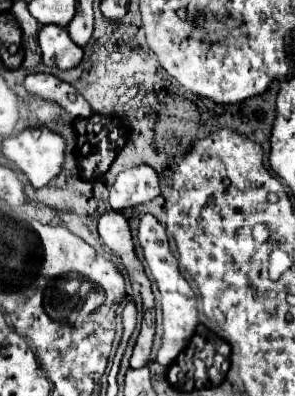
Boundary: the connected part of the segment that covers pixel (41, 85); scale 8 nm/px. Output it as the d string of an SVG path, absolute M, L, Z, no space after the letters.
M31 73L25 79L25 89L33 95L59 103L63 109L67 109L75 117L89 117L93 113L85 97L73 85L57 79L55 75Z

